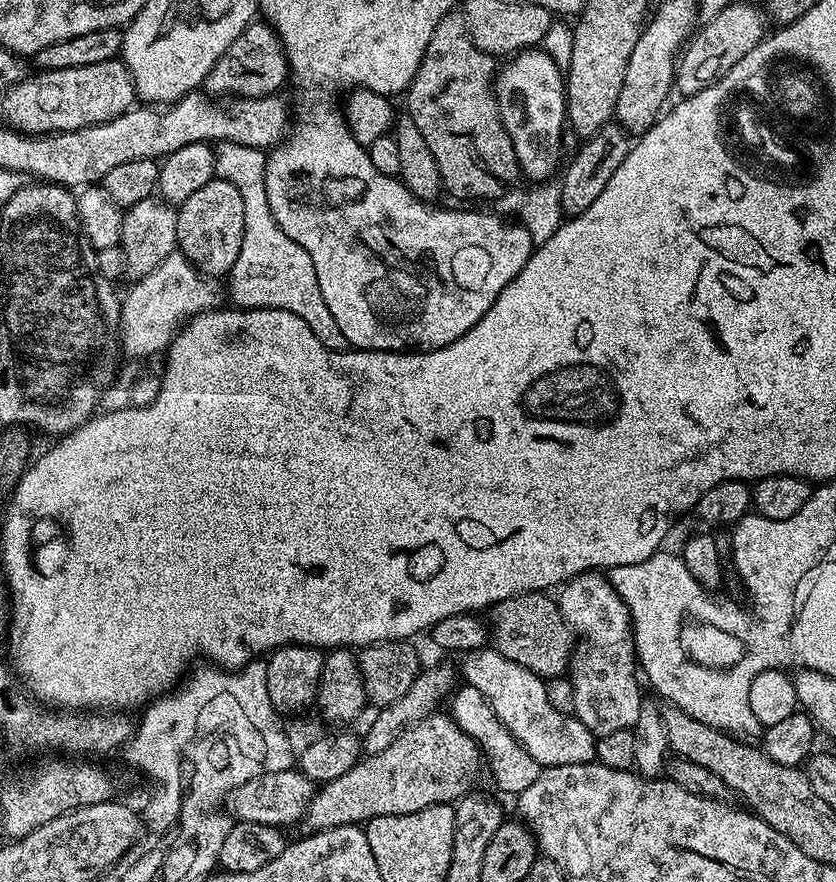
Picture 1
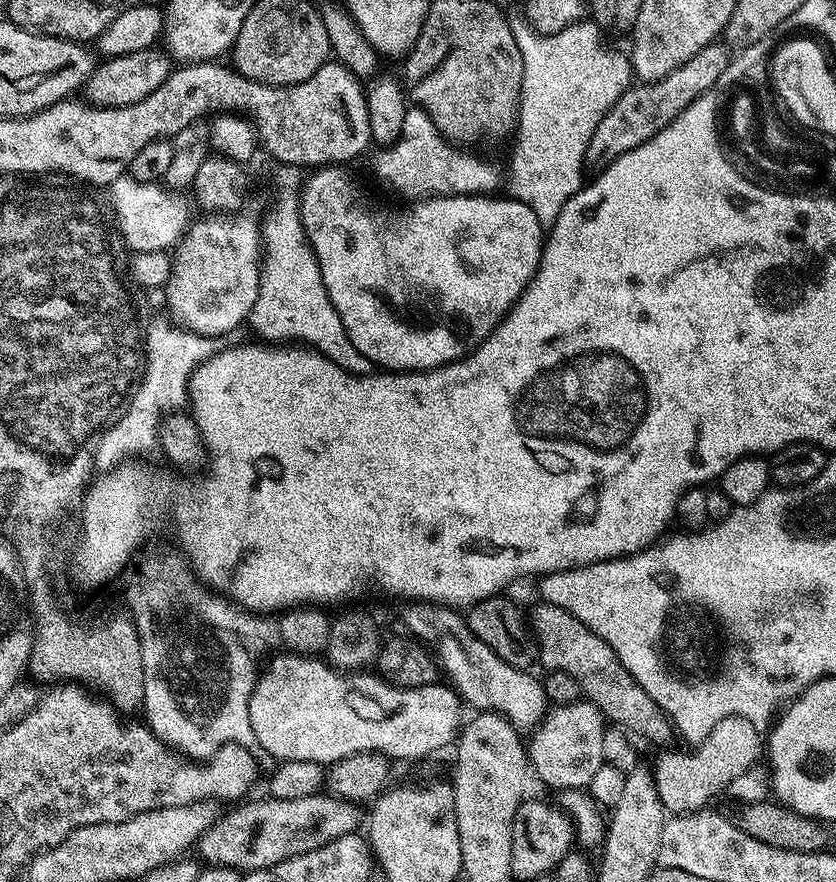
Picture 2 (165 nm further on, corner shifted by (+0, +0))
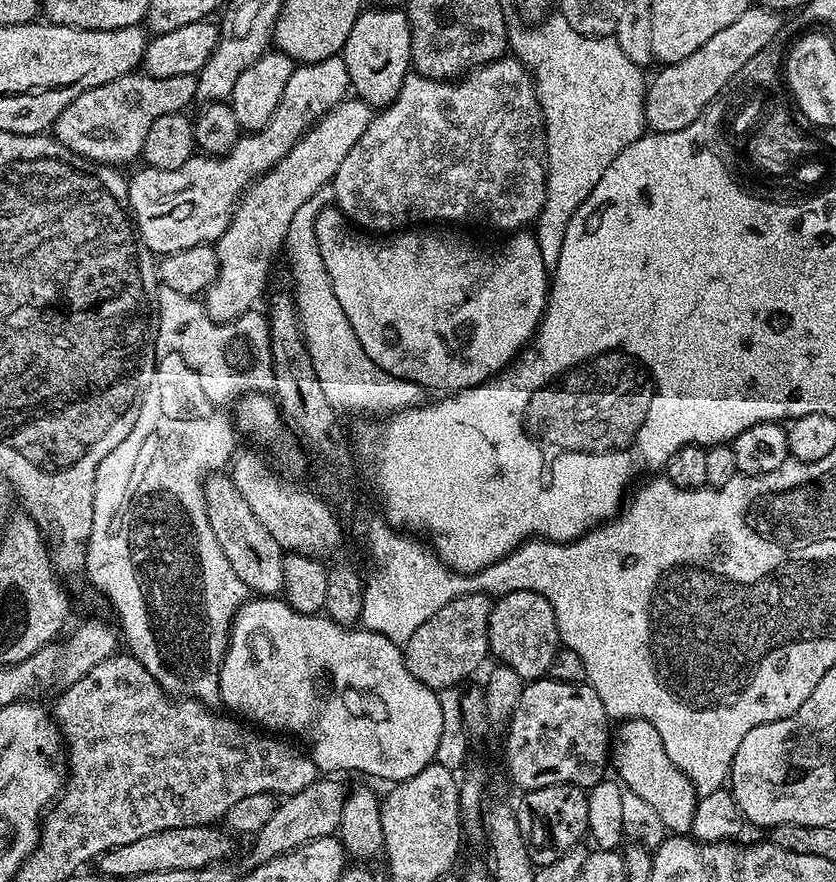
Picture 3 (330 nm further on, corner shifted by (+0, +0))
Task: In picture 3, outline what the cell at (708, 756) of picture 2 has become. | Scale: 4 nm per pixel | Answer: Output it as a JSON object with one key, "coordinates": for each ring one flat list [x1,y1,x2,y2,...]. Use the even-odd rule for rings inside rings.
{"coordinates":[[645,719,622,720,611,733,610,752,612,767,621,785,644,799,662,820,665,831,673,835,687,835,693,826,694,810,699,797,696,788,688,778,670,761,670,756,662,744,652,723]]}

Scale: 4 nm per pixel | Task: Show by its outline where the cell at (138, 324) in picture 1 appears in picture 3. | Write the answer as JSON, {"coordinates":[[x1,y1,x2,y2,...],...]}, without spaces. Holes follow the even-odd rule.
{"coordinates":[[341,100,304,133,286,158,248,185,232,214,232,221,214,245,220,259,220,273,202,296,204,308,212,320,228,324,257,307,256,299,265,295,272,259,281,253,294,214,302,207,302,202,321,195,322,190,331,185,338,166,342,166,342,158,346,158,346,154,354,150,354,142,366,134,366,126,370,126,373,115,372,105,365,100]]}

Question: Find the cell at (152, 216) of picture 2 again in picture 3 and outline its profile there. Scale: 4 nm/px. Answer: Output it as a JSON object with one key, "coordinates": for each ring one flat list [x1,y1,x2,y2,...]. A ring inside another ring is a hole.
{"coordinates":[[331,56,313,64,300,64,293,67,290,82,286,82,286,90,282,90,282,102,278,102,278,110,274,110,270,122,259,132,241,135,240,141,226,156,194,154,186,162,186,166,178,170,158,170,140,166,128,180,128,197,132,207,132,219,141,242,153,254,177,252,199,244,215,245,228,223,232,221,232,214,248,185,272,169,282,158,286,158,286,154,290,154,290,150,304,137,304,133,313,127,325,112,345,99,349,92,348,71,340,56]]}

